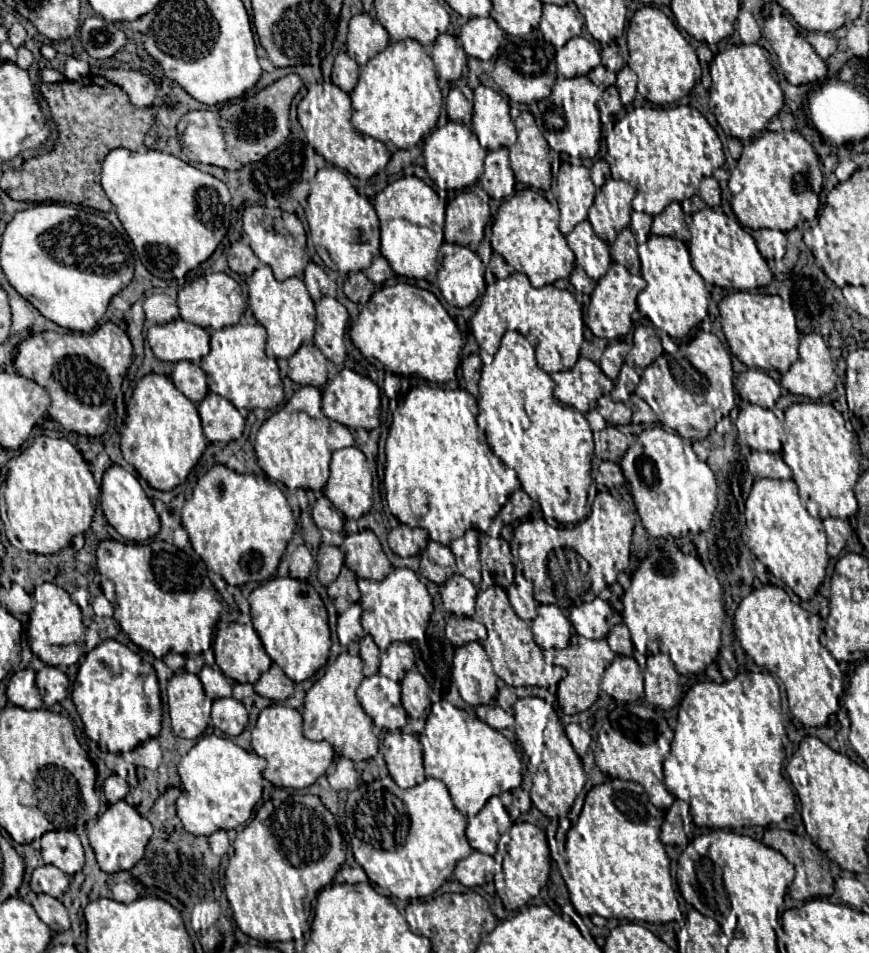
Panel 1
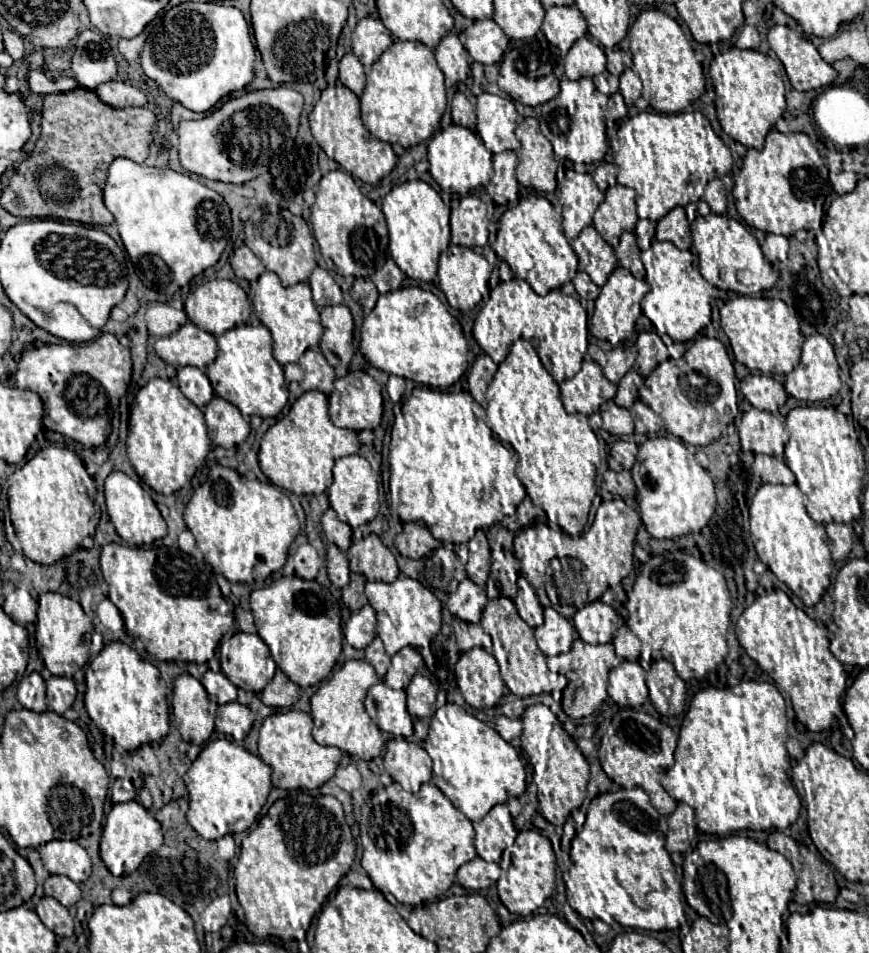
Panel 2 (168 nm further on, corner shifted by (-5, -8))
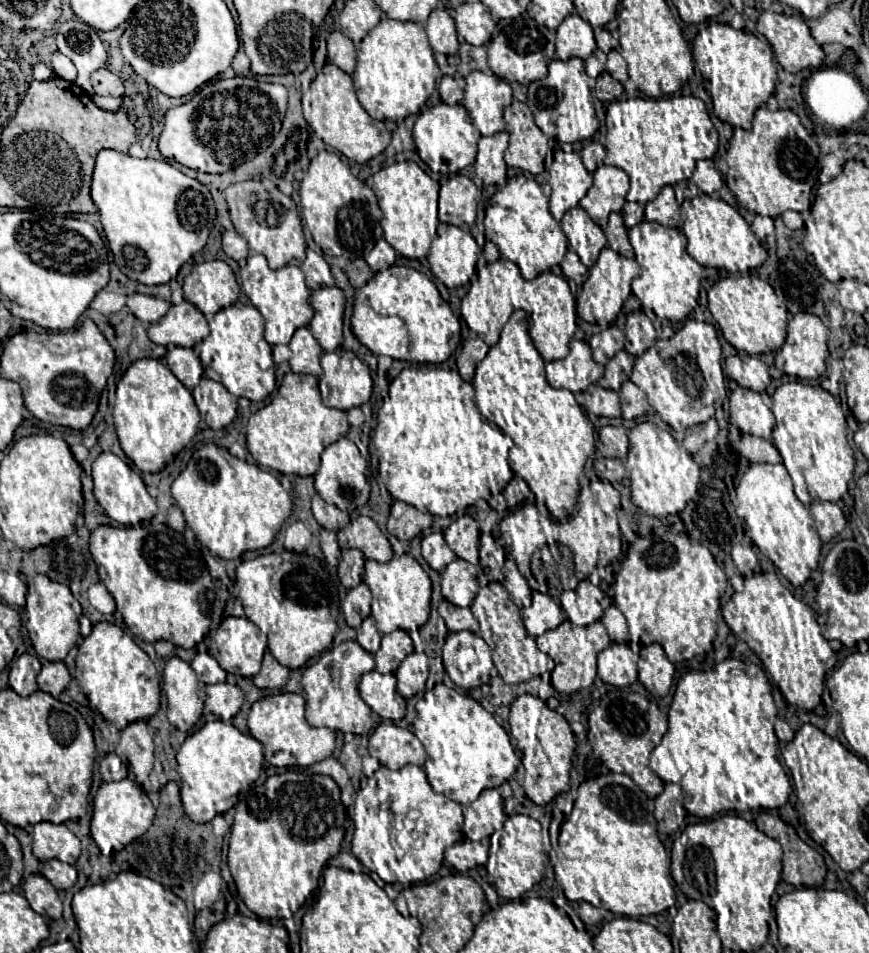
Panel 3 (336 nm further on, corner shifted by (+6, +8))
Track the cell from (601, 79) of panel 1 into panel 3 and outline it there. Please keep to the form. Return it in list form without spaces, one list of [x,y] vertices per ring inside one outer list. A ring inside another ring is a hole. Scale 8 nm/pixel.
[[[596,50],[592,56],[584,60],[584,64],[586,64],[586,74],[590,78],[598,78],[606,70],[606,54],[602,50]]]

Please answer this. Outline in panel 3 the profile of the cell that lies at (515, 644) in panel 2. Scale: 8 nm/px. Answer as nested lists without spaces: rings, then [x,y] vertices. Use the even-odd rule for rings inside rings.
[[[490,582],[488,586],[480,588],[476,600],[470,606],[472,614],[479,622],[482,639],[492,648],[492,659],[500,678],[506,684],[526,682],[534,676],[551,672],[554,661],[545,653],[536,648],[536,640],[526,632],[522,624],[522,614],[516,604],[510,600],[506,588],[498,582]]]

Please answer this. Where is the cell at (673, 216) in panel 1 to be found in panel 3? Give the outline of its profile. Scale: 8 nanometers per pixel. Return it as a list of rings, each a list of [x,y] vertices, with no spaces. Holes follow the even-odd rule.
[[[672,186],[662,188],[662,192],[650,200],[644,210],[645,220],[650,222],[658,222],[662,226],[668,228],[680,228],[682,224],[682,214],[680,214],[680,206],[674,198],[674,190]]]

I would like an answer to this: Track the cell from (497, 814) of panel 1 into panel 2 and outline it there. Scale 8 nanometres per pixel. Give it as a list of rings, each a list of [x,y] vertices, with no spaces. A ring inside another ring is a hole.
[[[497,804],[481,822],[475,822],[475,848],[487,862],[499,862],[507,844],[513,844],[517,830],[505,804]]]

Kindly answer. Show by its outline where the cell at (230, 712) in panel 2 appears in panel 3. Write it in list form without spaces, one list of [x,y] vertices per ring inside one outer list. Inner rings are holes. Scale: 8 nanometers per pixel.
[[[228,682],[206,686],[206,700],[204,706],[220,716],[222,722],[232,722],[232,718],[238,714],[240,706],[244,702],[244,692],[238,686],[232,686]]]

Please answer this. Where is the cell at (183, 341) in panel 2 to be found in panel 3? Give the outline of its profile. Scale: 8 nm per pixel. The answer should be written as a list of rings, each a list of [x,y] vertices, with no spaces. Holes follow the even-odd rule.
[[[190,302],[170,306],[168,314],[148,328],[148,338],[162,346],[194,348],[210,334],[208,322]]]

